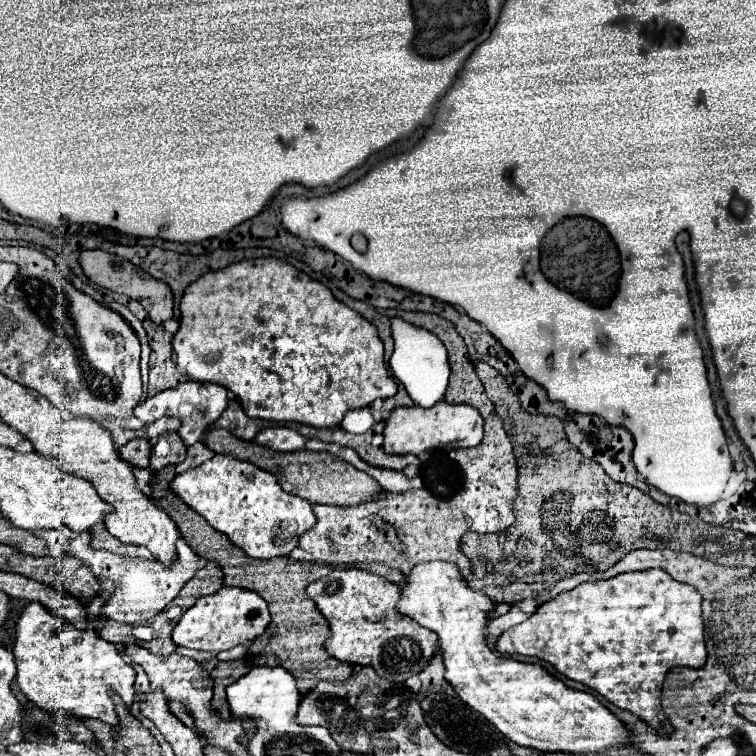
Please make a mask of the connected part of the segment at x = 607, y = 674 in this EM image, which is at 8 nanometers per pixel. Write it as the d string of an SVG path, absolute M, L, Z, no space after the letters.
M664 570L584 582L540 604L528 620L502 632L496 650L548 660L566 678L586 684L664 734L668 726L660 728L664 722L660 690L666 672L672 666L698 668L706 660L700 602L702 596L694 586L676 582Z

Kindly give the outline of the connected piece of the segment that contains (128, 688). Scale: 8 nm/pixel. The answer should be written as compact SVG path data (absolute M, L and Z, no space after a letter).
M98 580L100 590L96 596L84 602L88 612L88 628L78 630L72 624L66 624L50 608L30 602L18 618L14 656L16 656L16 684L26 694L30 702L47 712L67 713L76 718L98 718L108 724L118 724L114 712L114 700L110 690L122 696L126 706L134 700L134 678L136 672L130 664L122 660L116 650L116 644L108 644L96 636L96 620L104 620L104 604L112 596L112 584L108 580Z

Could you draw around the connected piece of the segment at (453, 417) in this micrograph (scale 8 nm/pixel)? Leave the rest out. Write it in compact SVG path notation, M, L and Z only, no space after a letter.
M438 402L432 408L424 410L418 406L412 408L396 408L390 418L386 420L384 428L384 452L388 454L414 454L420 456L424 452L432 452L440 446L460 442L462 448L472 448L482 442L484 434L484 420L480 412L468 404L448 404L448 402Z

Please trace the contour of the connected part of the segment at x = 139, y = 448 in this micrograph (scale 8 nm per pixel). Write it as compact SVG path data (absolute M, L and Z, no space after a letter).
M136 438L130 440L124 448L120 448L120 456L122 460L126 460L130 466L136 468L148 468L150 464L150 442L144 438Z

